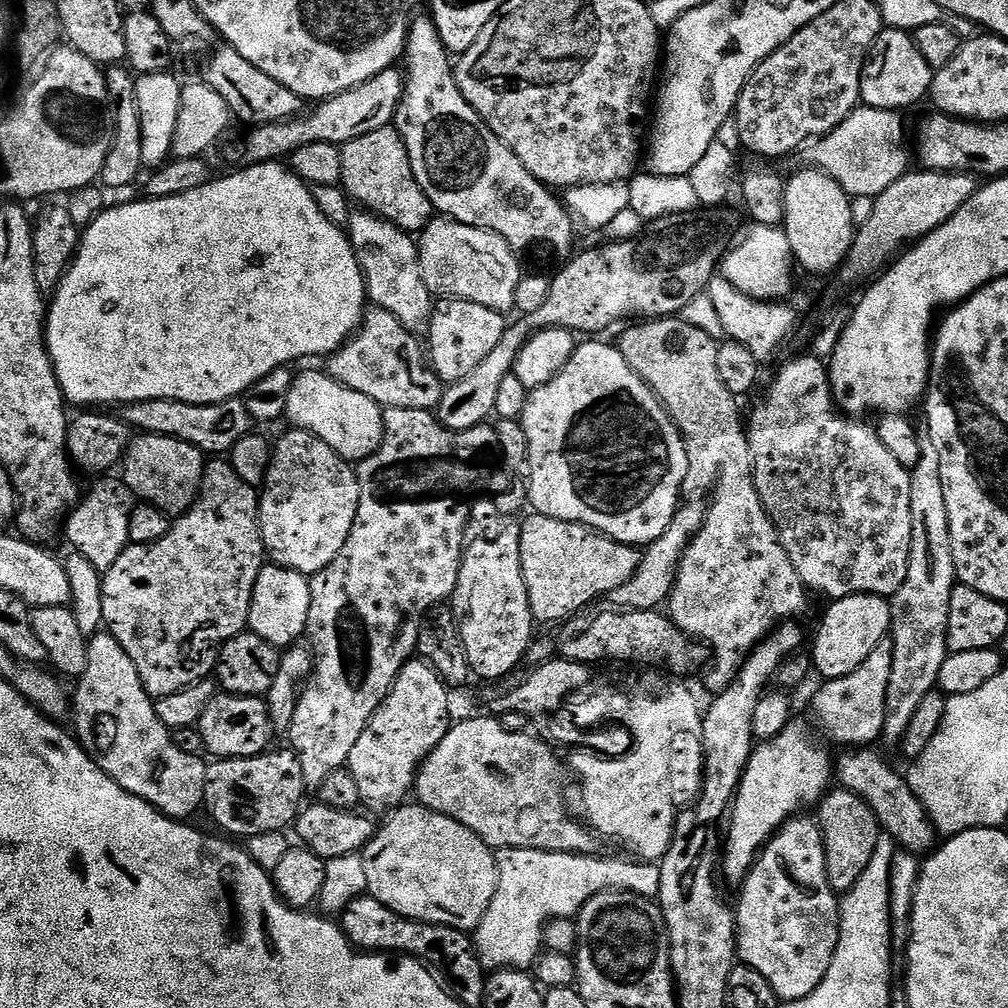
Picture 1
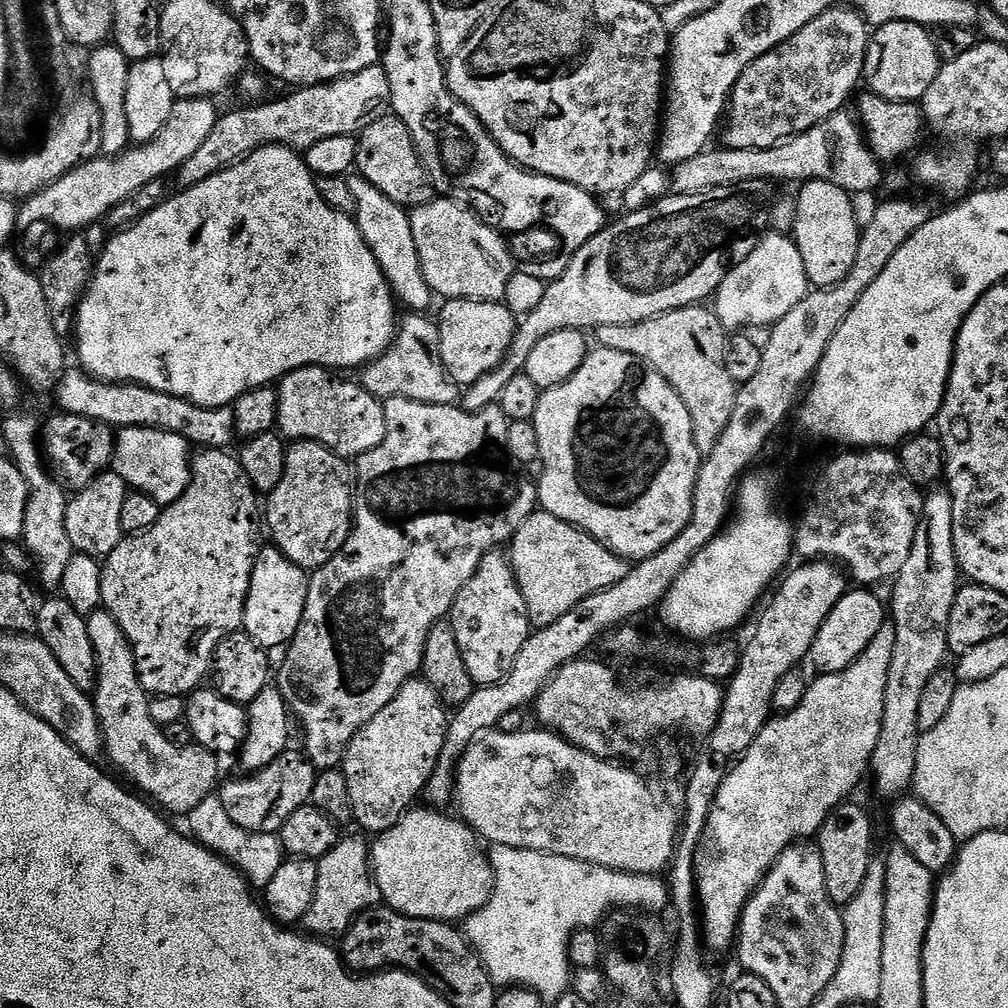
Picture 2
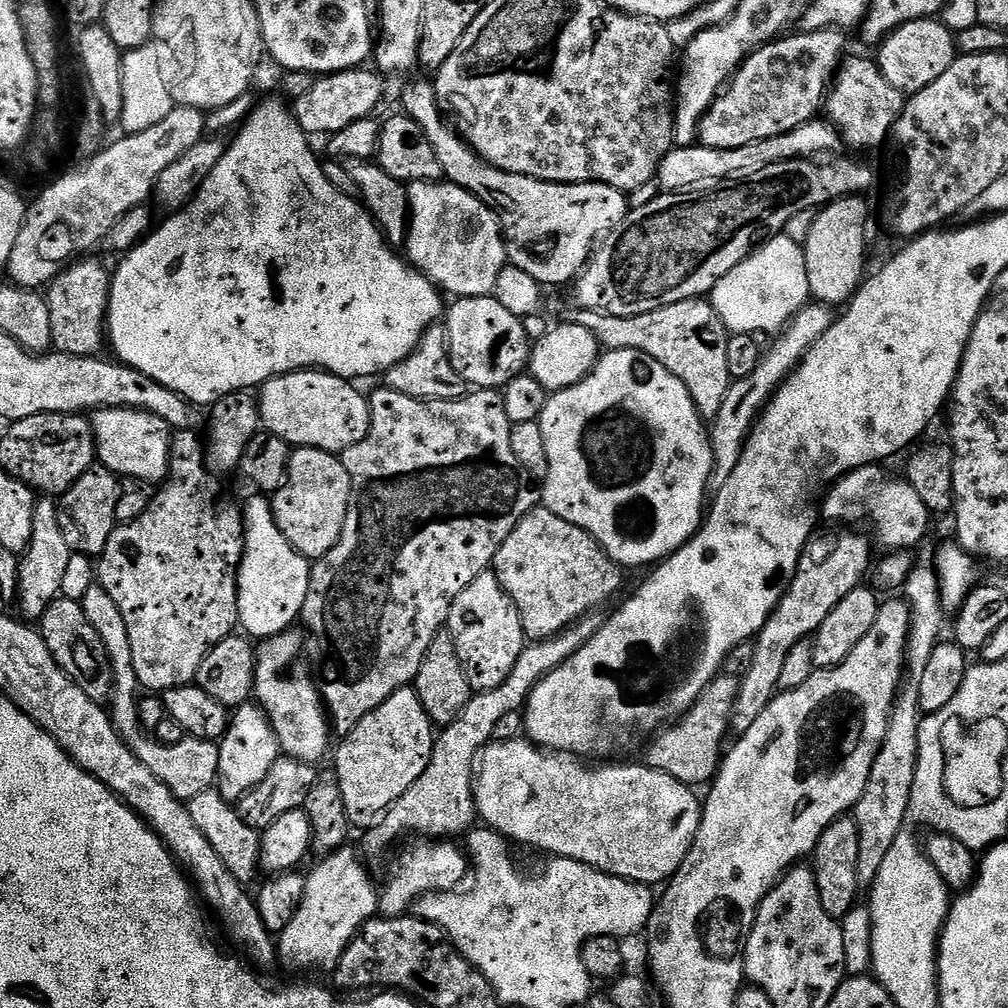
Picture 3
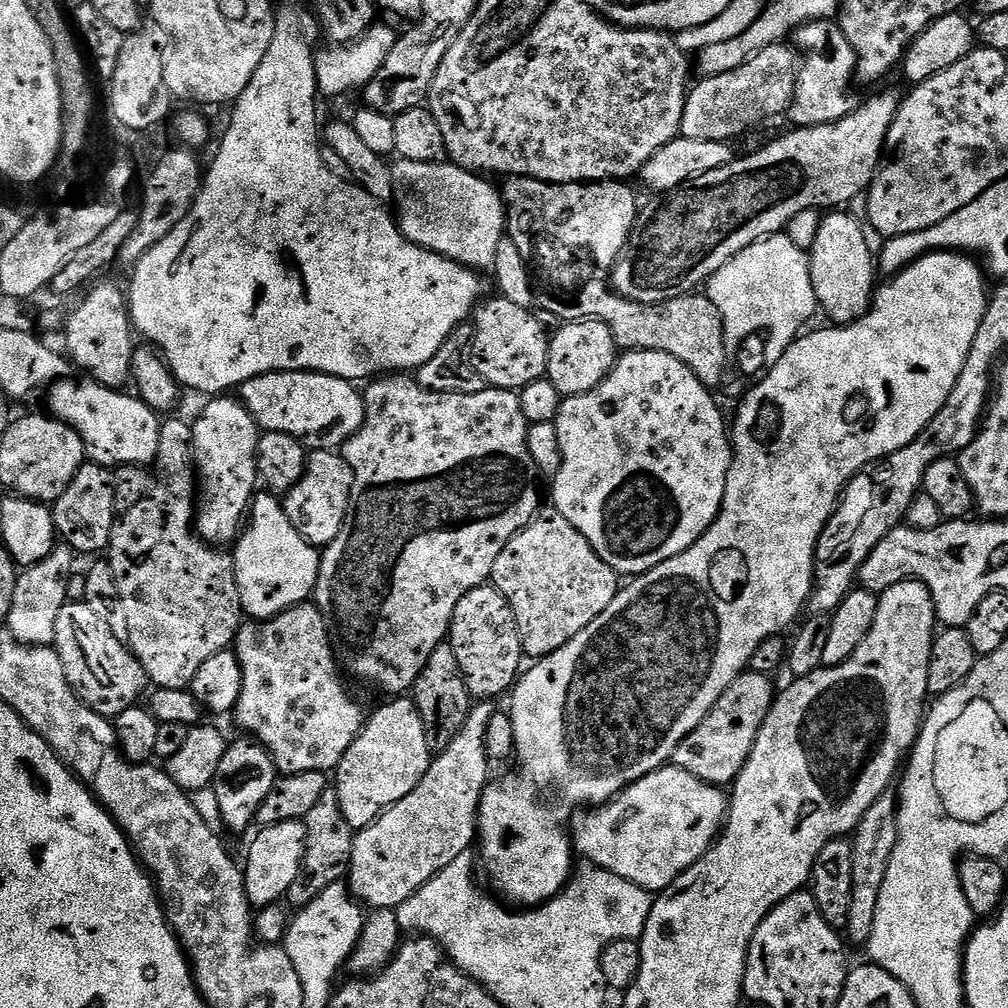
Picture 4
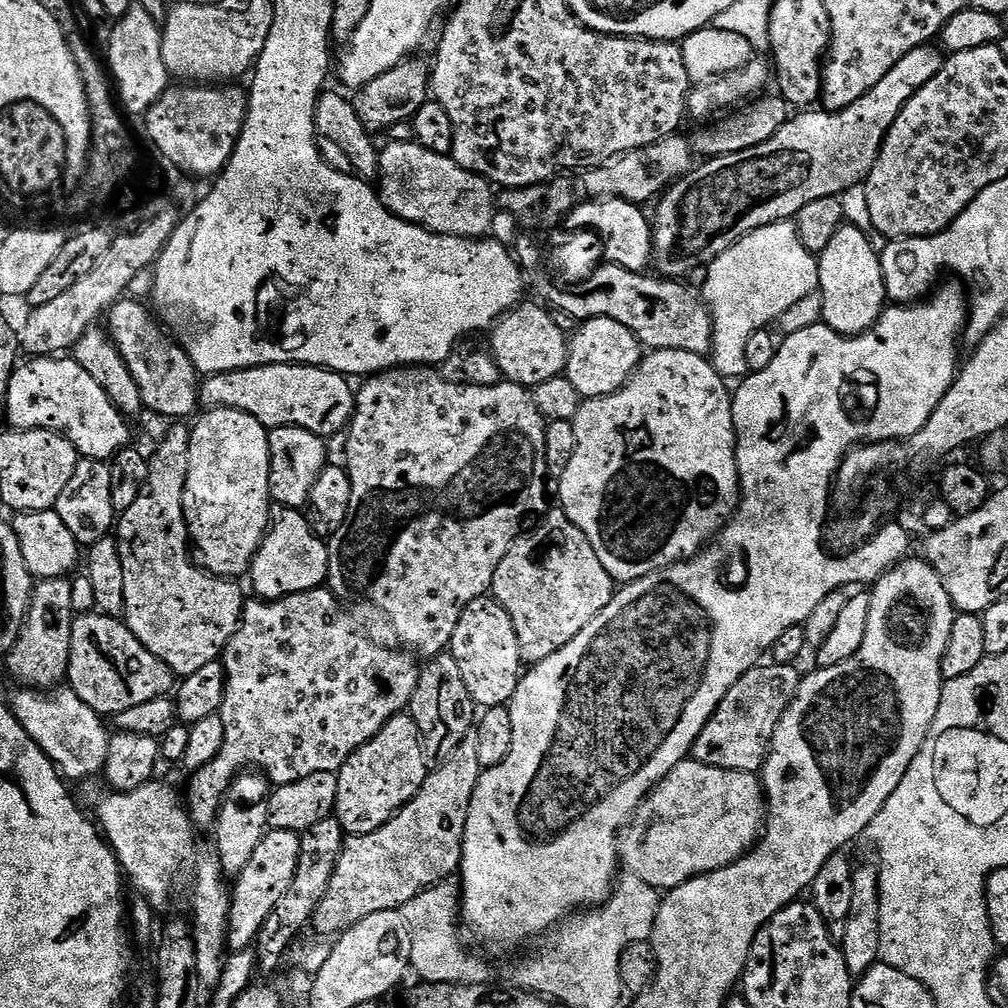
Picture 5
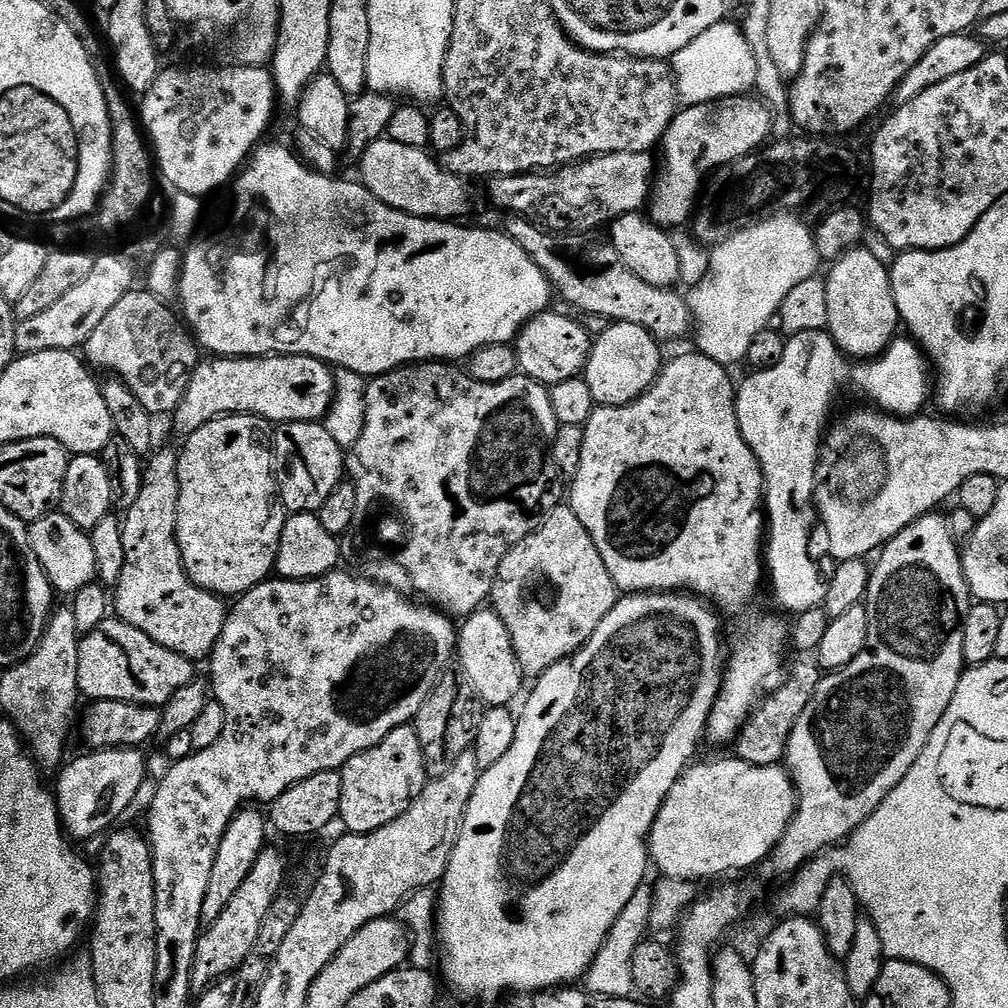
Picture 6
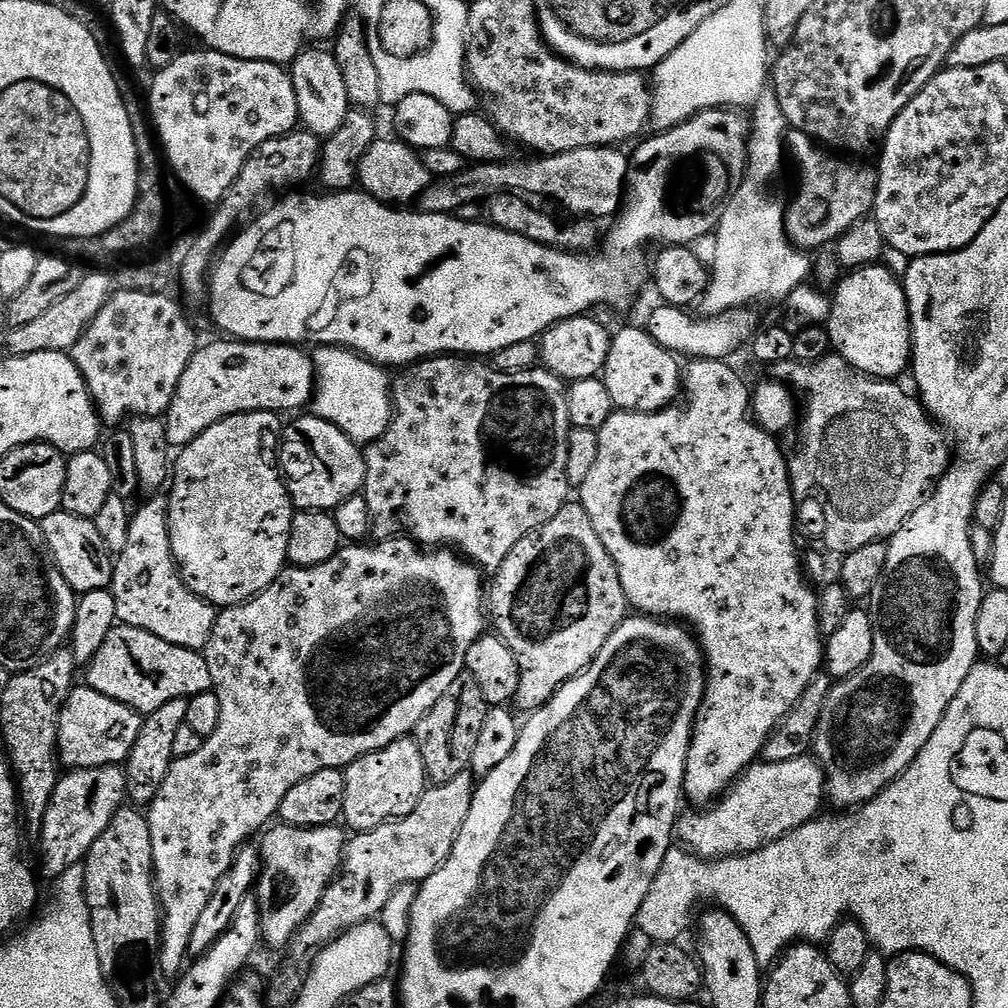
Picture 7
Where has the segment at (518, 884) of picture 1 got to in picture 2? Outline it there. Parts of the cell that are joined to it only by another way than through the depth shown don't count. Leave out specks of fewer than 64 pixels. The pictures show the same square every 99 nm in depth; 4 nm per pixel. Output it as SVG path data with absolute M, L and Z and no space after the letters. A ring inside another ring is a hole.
M501 844L491 845L487 858L492 864L492 893L486 906L468 917L462 931L497 986L529 988L545 1002L554 1002L569 991L574 969L568 960L568 943L574 933L583 928L595 929L610 912L632 909L660 914L670 904L668 885L659 875L615 872L574 858Z

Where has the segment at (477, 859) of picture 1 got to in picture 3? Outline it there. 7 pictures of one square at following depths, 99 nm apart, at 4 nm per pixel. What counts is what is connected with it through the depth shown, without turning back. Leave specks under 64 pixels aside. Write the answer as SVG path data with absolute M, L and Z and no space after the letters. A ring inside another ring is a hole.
M420 838L409 844L412 845L408 852L402 853L392 868L392 881L379 893L379 911L385 916L405 915L421 896L429 892L451 892L459 889L469 875L470 861L461 849L459 852L452 845L455 843Z

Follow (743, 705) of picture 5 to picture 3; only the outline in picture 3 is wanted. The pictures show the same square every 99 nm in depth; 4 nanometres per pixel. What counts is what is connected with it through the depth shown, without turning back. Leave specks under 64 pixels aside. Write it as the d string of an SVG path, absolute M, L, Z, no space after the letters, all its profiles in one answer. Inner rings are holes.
M735 675L717 676L710 687L696 700L696 705L688 711L687 715L680 717L671 726L665 727L651 741L653 744L649 746L648 757L646 757L648 767L662 770L678 778L678 782L689 786L704 783L707 785L715 780L722 763L724 739L727 738L728 732L730 733L737 693L738 680Z

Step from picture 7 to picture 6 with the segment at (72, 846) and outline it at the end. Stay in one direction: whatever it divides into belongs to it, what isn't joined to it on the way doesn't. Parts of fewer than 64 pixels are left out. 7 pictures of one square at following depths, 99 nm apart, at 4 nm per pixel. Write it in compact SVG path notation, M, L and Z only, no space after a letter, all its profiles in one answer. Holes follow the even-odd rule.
M102 748L85 753L77 760L69 759L55 777L54 795L60 823L73 841L103 837L135 802L144 784L144 756L140 748Z

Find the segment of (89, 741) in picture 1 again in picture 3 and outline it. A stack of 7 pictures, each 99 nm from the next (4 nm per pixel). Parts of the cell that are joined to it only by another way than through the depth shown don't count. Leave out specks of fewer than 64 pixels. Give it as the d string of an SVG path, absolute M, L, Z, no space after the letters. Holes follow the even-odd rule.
M99 586L90 588L82 603L90 626L98 630L106 646L106 654L112 663L114 687L110 700L110 705L112 704L110 715L116 732L124 740L124 745L135 754L138 762L142 762L142 766L146 766L146 770L150 770L150 774L154 774L154 778L158 778L158 782L170 786L170 790L178 799L189 802L196 795L211 789L215 785L218 774L219 743L211 740L197 740L194 744L196 752L187 752L184 744L176 744L171 748L165 744L159 744L155 738L142 731L138 695L136 696L138 685L134 674L134 654L130 654L130 634L126 634L126 622L122 618L122 610L118 610L114 598L110 598L110 594L106 594L106 590Z

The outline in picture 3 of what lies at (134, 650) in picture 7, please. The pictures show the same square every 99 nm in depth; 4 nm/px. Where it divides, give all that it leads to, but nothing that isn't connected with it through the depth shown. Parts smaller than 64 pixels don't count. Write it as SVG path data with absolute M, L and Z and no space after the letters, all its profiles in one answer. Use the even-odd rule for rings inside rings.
M65 598L55 600L48 607L43 618L39 620L38 631L44 637L50 654L54 654L54 658L61 670L90 699L97 702L104 702L111 697L114 687L112 663L106 654L106 646L102 642L98 630L94 630L94 626L90 626L90 622L84 613L84 605L81 601Z

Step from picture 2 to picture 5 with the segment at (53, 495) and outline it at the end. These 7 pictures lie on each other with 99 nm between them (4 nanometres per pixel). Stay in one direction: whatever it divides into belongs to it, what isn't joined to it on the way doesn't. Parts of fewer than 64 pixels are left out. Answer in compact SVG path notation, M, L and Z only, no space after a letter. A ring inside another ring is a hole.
M71 579L39 581L32 589L32 597L28 602L28 613L24 625L18 634L15 646L8 651L6 663L8 672L17 680L17 685L33 690L52 690L68 675L68 658L70 656L70 634L74 613L70 604Z

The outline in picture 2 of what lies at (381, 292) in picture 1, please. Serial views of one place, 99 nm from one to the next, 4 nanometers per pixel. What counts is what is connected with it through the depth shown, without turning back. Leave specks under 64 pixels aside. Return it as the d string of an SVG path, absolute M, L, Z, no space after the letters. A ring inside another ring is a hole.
M359 174L349 175L346 183L350 198L354 198L354 219L358 230L366 246L370 246L370 254L374 254L386 282L392 288L393 297L401 305L404 303L413 313L427 313L432 300L434 301L434 293L422 274L418 246L414 246L414 230L409 209L390 202L386 194L382 194L376 186L370 186L370 182L366 182Z

